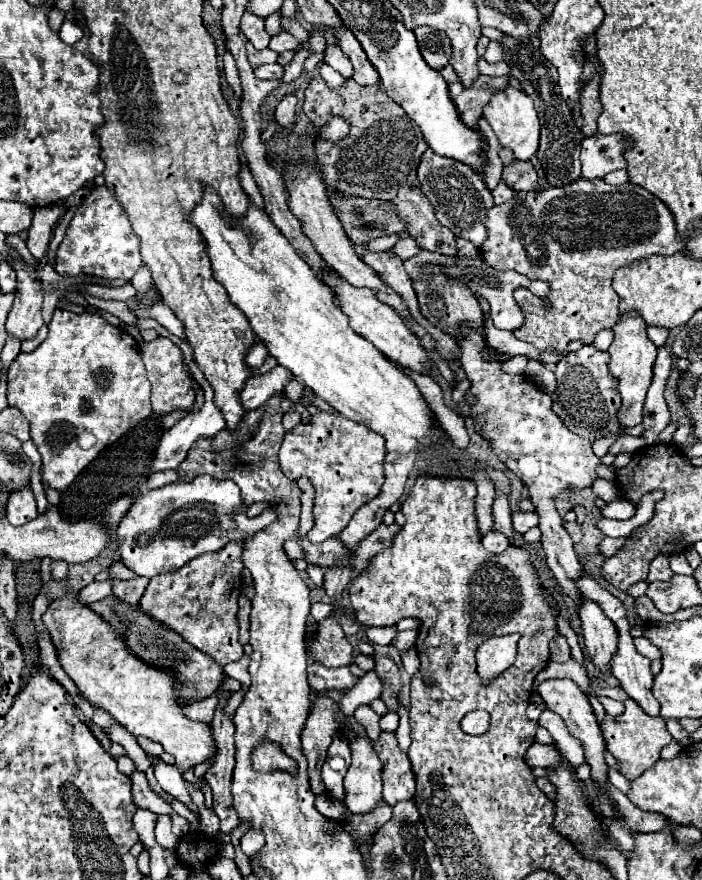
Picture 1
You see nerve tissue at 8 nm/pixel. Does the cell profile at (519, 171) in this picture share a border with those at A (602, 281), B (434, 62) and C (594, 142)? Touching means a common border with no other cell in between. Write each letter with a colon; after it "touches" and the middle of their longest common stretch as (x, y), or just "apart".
A: touches (527, 191)
B: apart
C: apart

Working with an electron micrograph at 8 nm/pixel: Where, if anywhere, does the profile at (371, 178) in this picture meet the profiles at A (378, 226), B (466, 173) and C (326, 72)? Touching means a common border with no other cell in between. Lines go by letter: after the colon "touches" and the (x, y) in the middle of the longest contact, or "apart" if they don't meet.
A: touches (380, 202)
B: touches (428, 199)
C: touches (328, 85)

